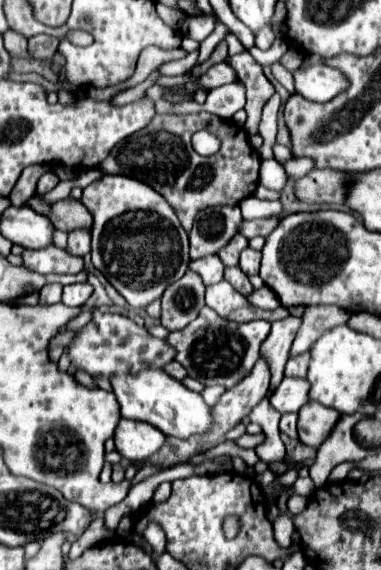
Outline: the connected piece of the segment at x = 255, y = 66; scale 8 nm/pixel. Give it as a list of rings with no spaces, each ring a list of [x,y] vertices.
[[[244,50],[236,56],[228,56],[226,62],[236,70],[240,82],[246,86],[246,106],[244,106],[244,110],[248,114],[248,120],[244,124],[244,130],[248,134],[258,134],[262,108],[270,100],[270,96],[274,94],[274,86],[264,76],[262,66],[250,56],[248,50]]]

